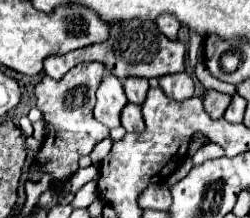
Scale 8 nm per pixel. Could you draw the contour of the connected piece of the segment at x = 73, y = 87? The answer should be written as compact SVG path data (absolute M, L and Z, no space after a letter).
M100 62L90 64L78 64L66 72L64 78L52 80L48 74L42 76L42 80L34 88L36 108L44 112L44 120L48 124L48 136L36 154L38 160L38 174L30 172L30 180L40 180L44 172L50 172L54 182L64 182L66 176L72 176L78 170L78 158L84 154L90 154L94 144L110 134L106 126L102 126L94 118L94 94L104 78L106 66Z

